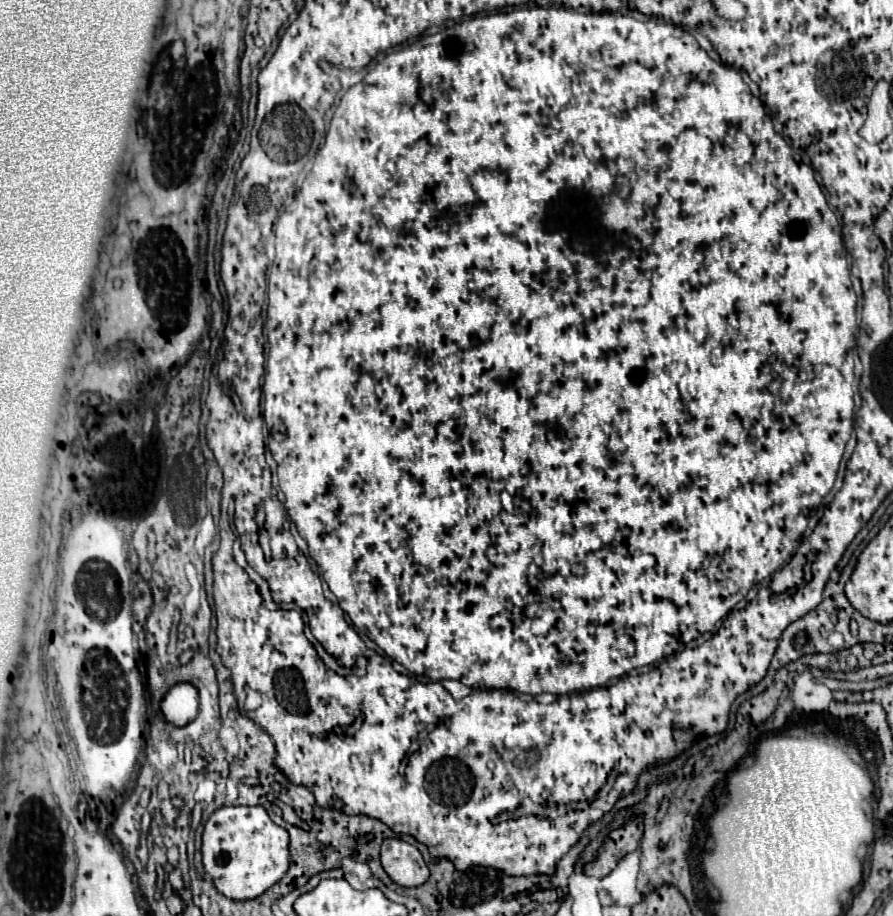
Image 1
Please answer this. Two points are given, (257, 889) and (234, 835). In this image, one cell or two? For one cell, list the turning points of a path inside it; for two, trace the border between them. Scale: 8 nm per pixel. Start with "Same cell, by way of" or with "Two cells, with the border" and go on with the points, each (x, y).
Same cell, by way of (256, 861)

